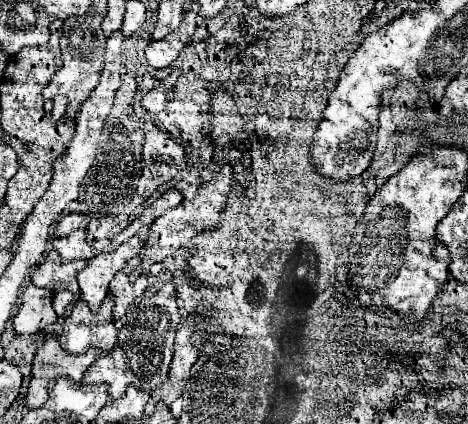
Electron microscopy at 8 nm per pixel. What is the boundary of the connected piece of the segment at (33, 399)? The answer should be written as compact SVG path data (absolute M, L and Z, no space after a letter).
M46 336L44 344L38 348L34 362L32 362L32 378L30 378L30 386L28 386L28 394L26 394L26 406L28 408L42 406L48 398L46 386L54 378L68 376L76 382L82 380L82 374L96 360L96 356L98 356L96 348L88 348L84 354L78 354L78 356L66 354L60 348L58 338Z

